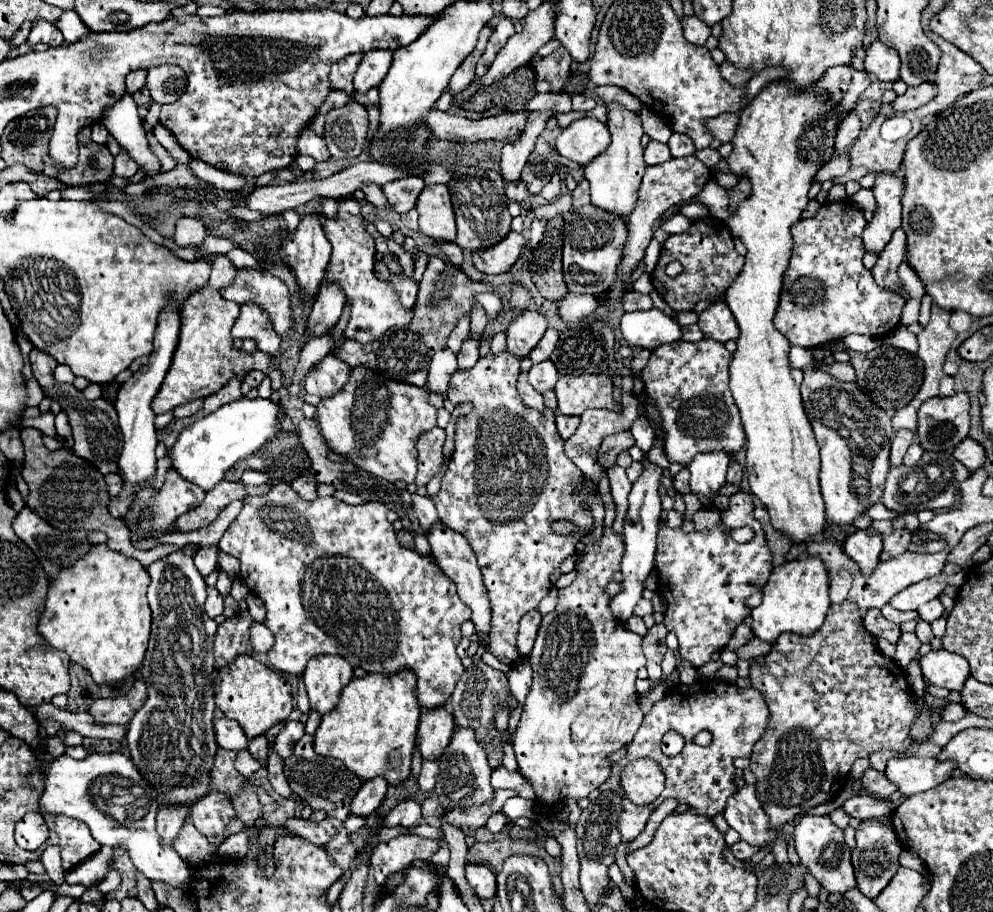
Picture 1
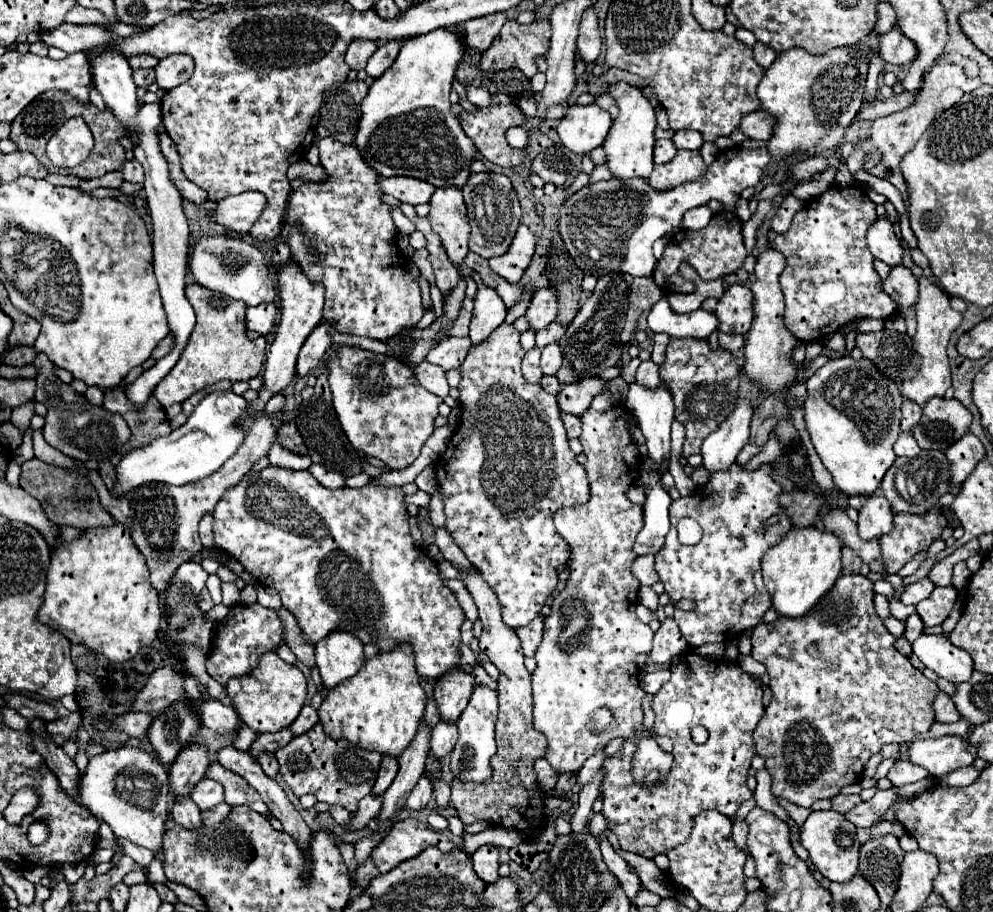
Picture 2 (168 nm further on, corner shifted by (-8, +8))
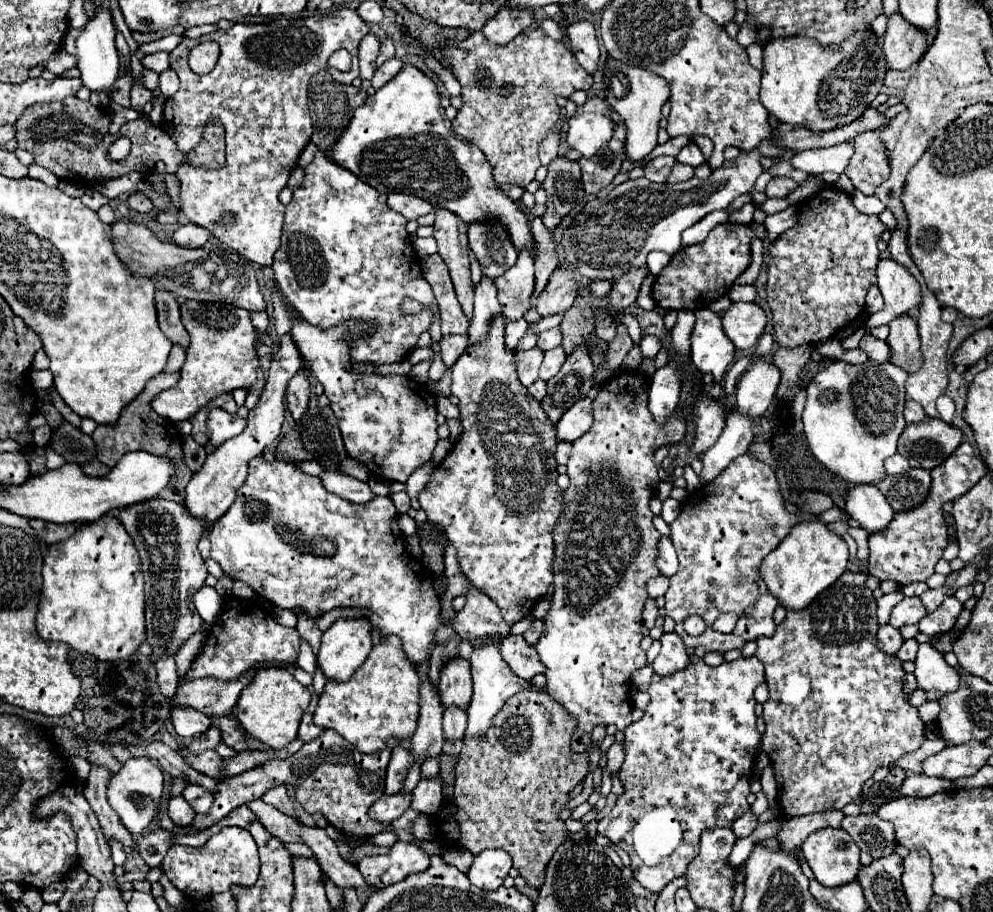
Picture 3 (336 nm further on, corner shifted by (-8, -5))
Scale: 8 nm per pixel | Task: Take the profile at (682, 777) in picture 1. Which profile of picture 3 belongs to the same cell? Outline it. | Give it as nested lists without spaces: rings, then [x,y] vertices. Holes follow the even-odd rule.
[[[692,655],[690,663],[686,669],[676,671],[672,675],[662,677],[660,681],[652,683],[648,687],[648,695],[650,695],[650,703],[644,711],[644,717],[636,723],[632,723],[624,733],[624,745],[626,745],[626,761],[620,769],[620,781],[624,787],[624,793],[618,795],[616,805],[612,807],[612,811],[598,823],[598,833],[608,837],[612,843],[616,843],[618,847],[622,847],[632,861],[632,873],[636,877],[636,881],[648,889],[650,893],[660,893],[672,879],[676,877],[684,877],[688,865],[692,863],[692,859],[698,855],[700,849],[700,833],[708,827],[728,827],[732,825],[732,821],[736,819],[736,813],[742,813],[744,809],[748,809],[748,793],[750,793],[750,777],[752,777],[752,765],[754,765],[754,757],[760,745],[760,733],[756,729],[756,715],[754,715],[754,689],[764,683],[764,665],[756,659],[756,657],[740,657],[736,661],[724,661],[718,667],[708,667],[700,657]]]

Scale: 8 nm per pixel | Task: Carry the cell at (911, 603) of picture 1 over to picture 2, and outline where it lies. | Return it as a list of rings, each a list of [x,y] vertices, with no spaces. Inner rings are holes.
[[[922,578],[922,580],[906,586],[906,590],[904,590],[904,594],[902,594],[900,600],[902,600],[904,604],[918,604],[920,600],[928,598],[934,588],[936,588],[936,584],[934,584],[930,578]]]

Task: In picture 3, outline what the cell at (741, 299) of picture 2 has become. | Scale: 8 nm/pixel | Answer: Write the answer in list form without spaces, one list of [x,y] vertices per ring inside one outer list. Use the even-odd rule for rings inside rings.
[[[732,303],[722,315],[722,323],[724,333],[736,349],[750,349],[758,343],[766,327],[766,313],[758,303]]]

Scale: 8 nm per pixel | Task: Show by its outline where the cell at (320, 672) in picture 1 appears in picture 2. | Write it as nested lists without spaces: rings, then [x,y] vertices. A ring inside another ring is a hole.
[[[332,632],[328,640],[320,640],[320,644],[316,644],[316,666],[326,690],[332,690],[346,678],[356,676],[364,664],[362,648],[360,640],[346,632]]]

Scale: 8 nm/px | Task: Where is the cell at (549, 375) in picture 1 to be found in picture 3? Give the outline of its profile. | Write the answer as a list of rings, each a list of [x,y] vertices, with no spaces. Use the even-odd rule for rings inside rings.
[[[554,347],[554,349],[548,349],[544,353],[544,361],[540,365],[540,379],[544,381],[550,381],[562,367],[562,363],[566,361],[566,353],[562,347]]]

